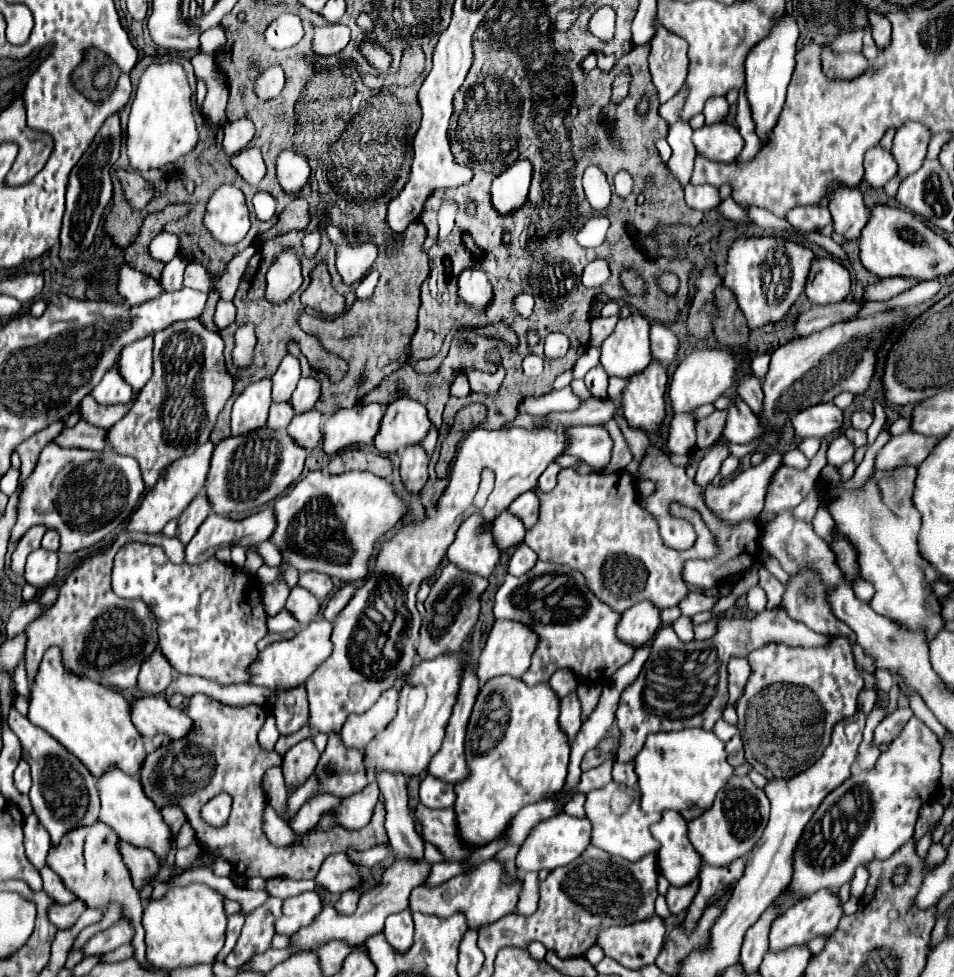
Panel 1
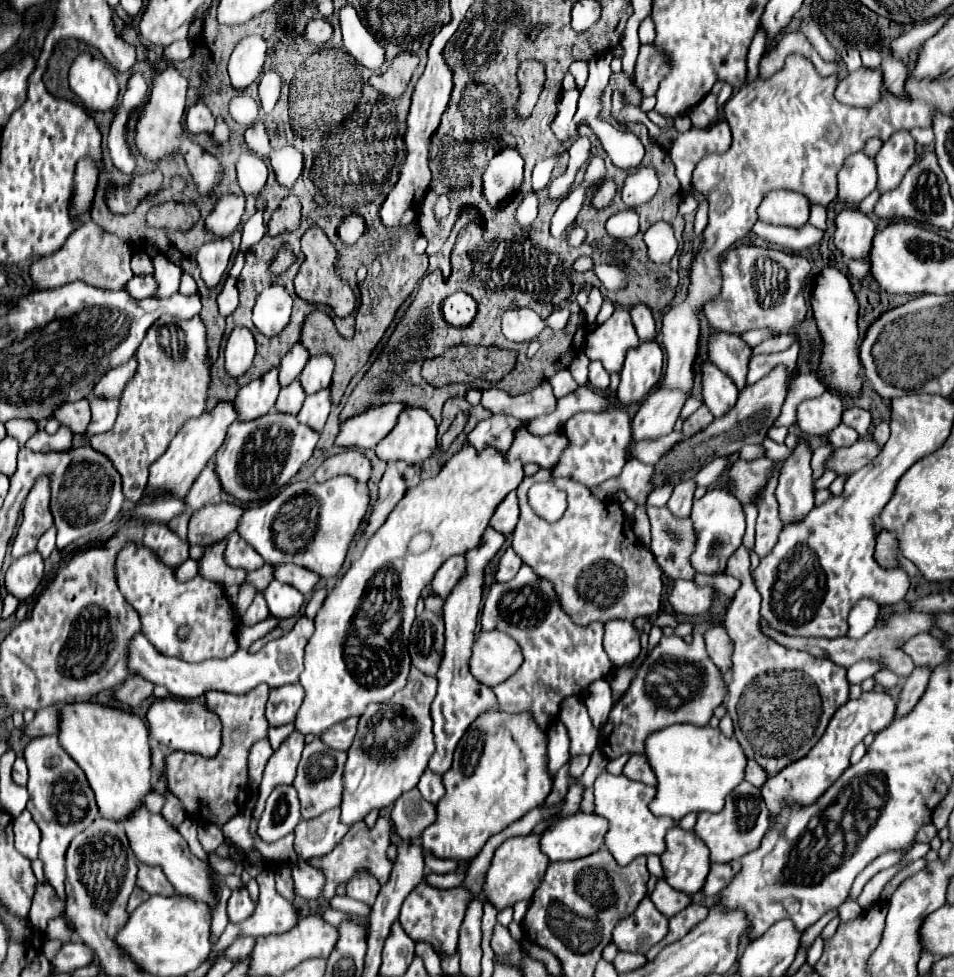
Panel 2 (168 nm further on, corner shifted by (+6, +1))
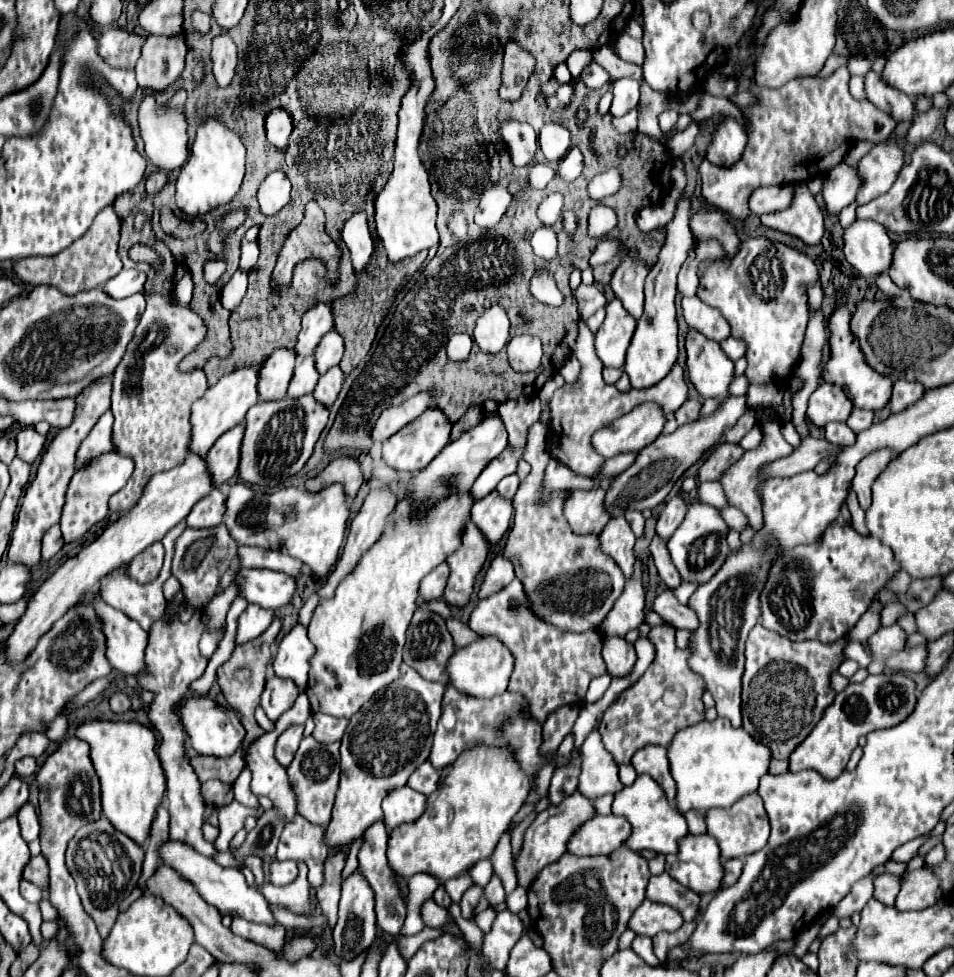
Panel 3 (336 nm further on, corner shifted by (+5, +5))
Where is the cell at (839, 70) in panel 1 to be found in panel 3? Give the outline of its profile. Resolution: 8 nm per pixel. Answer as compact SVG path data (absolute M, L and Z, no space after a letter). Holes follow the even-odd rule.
M870 71L864 77L864 93L870 103L874 103L878 109L894 115L898 121L910 119L914 113L914 99L904 95L902 91L888 87L888 83L884 83L884 79L874 71Z

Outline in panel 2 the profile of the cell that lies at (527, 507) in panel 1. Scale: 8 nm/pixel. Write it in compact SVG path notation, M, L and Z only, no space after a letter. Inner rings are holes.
M511 491L507 493L507 497L503 499L503 503L499 503L499 507L495 509L495 515L491 517L489 527L493 527L499 533L513 533L515 525L519 519L519 505L517 505L517 493Z

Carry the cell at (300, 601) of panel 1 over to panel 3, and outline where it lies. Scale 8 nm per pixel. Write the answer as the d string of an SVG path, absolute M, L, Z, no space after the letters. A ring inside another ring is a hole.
M240 569L236 583L240 585L240 595L250 603L258 603L264 609L280 609L288 605L296 591L296 581L288 575L278 575L276 571L256 571Z

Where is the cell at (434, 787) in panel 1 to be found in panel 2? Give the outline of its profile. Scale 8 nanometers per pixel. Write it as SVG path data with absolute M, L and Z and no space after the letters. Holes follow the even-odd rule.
M429 769L421 775L421 781L417 783L417 789L421 791L423 799L427 799L431 803L437 803L445 795L445 789L443 789L443 783L441 783L441 775L437 775L437 773L429 771Z

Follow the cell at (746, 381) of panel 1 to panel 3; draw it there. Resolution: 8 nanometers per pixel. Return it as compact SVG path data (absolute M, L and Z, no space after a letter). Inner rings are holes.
M684 297L682 299L682 309L684 309L684 319L690 327L700 331L704 337L720 343L730 337L730 327L728 321L716 311L714 307L708 307L696 297Z

